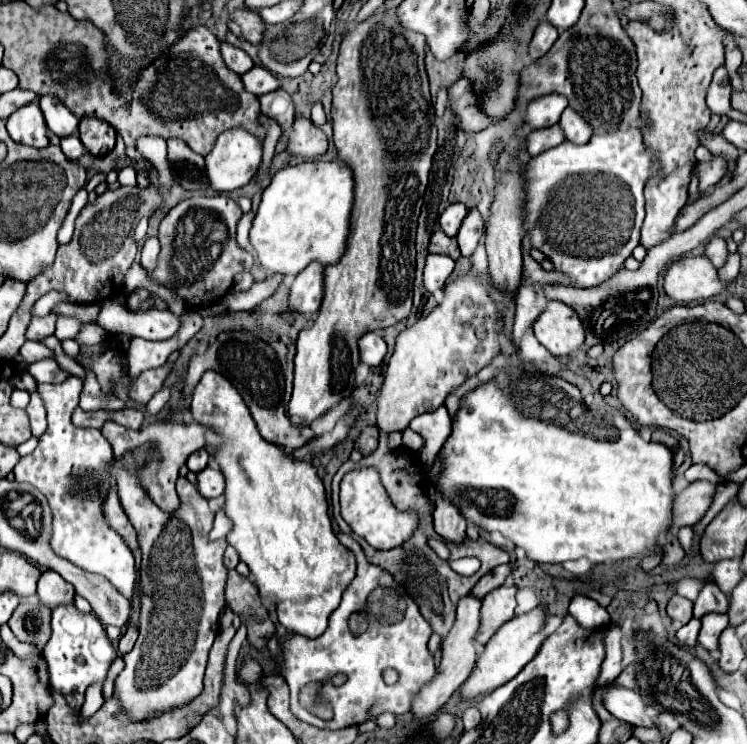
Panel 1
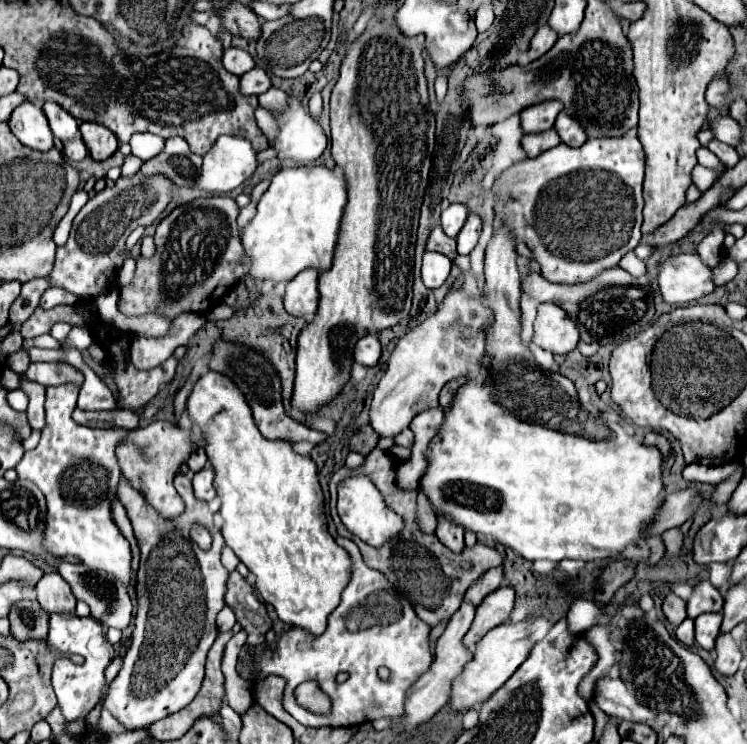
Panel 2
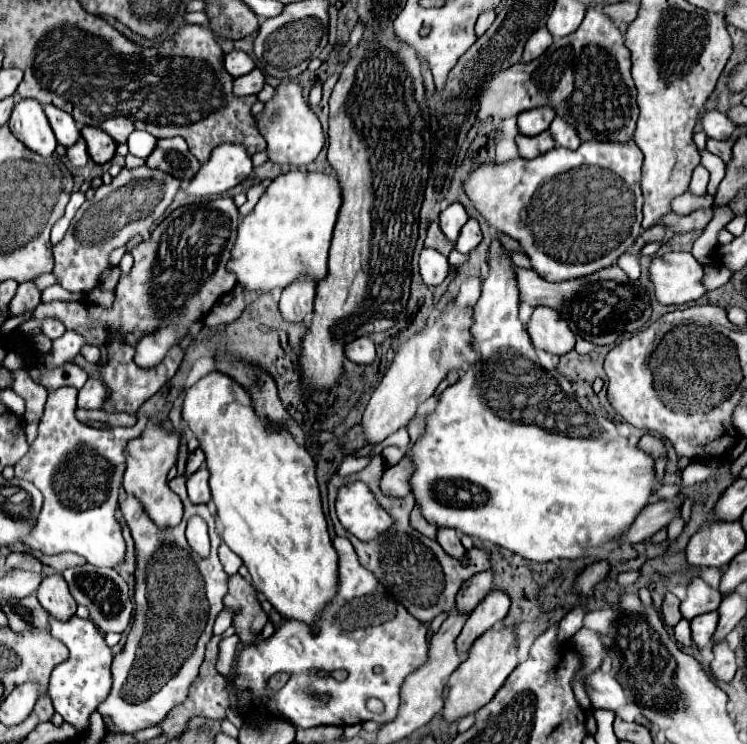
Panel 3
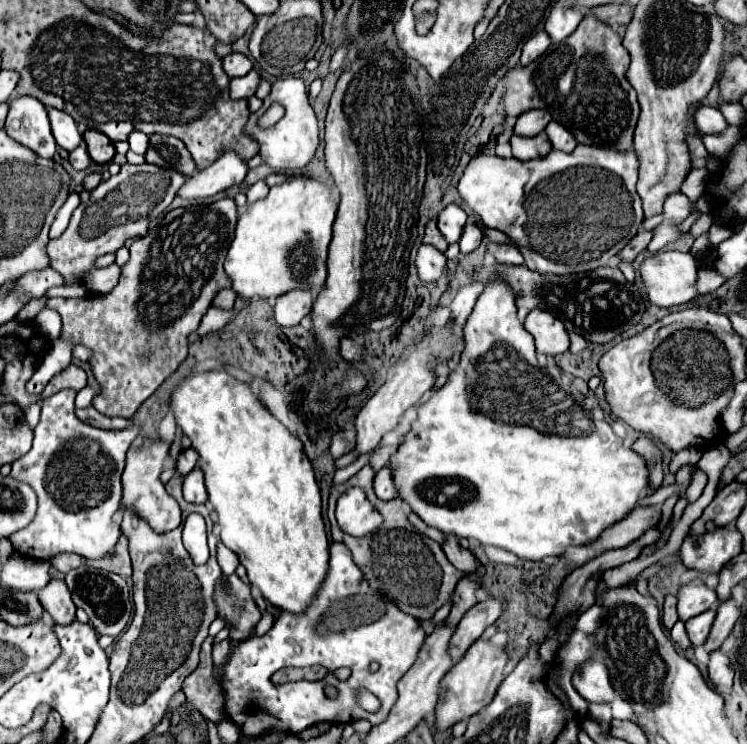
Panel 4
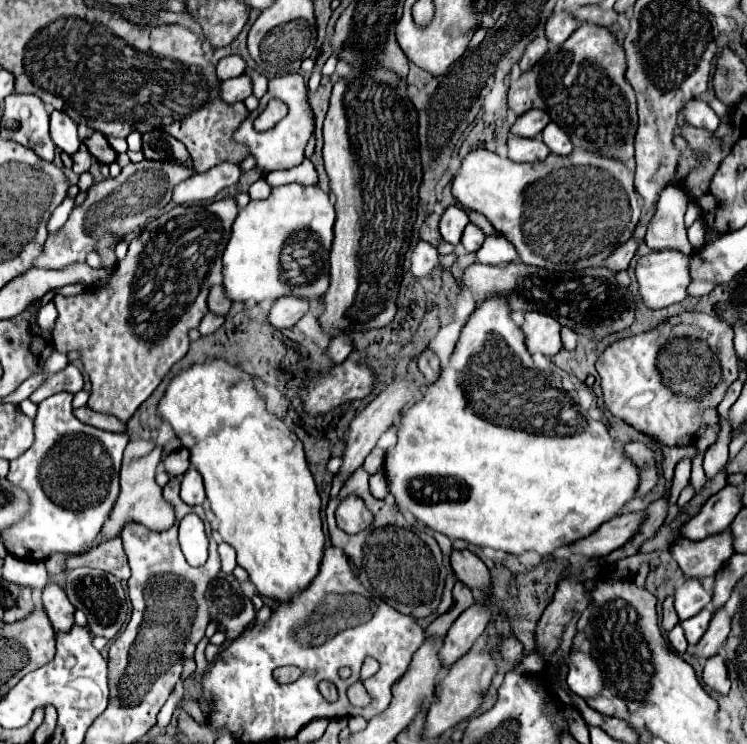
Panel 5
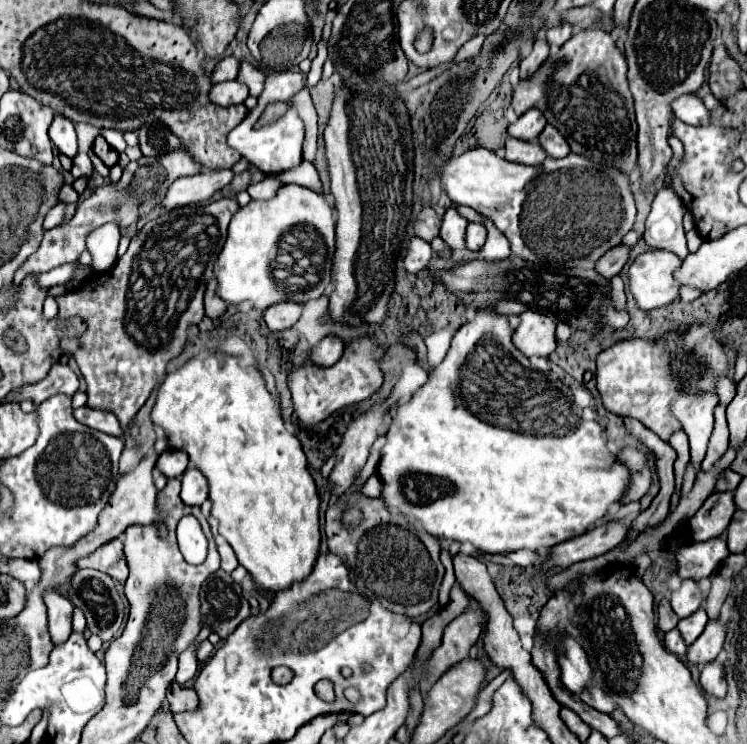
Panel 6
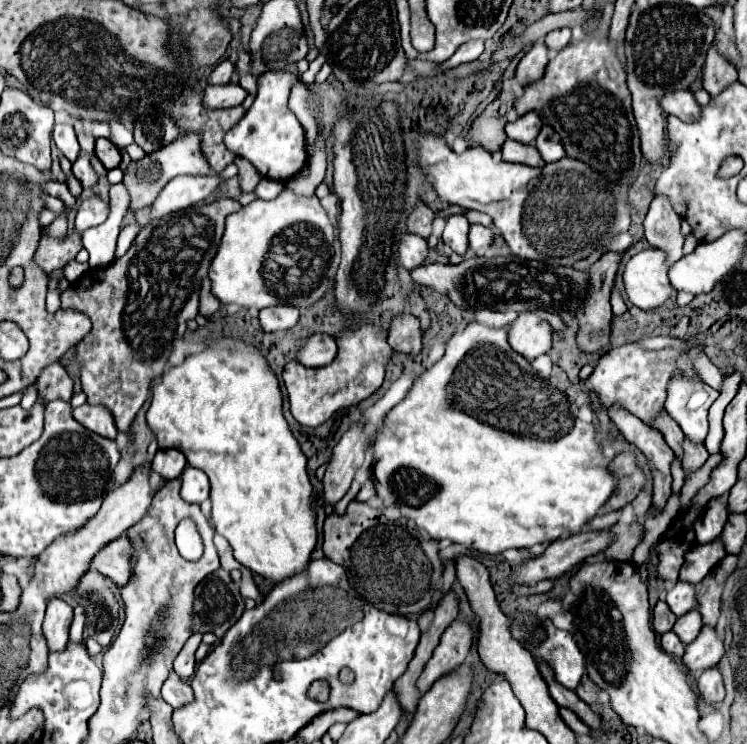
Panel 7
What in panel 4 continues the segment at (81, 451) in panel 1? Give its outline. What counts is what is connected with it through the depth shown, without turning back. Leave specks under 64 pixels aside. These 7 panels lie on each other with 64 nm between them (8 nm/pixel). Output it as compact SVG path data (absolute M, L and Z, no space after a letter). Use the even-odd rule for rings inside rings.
M60 390L48 400L42 400L40 422L34 428L34 444L30 452L12 462L10 476L18 482L32 486L32 490L38 496L34 522L8 536L14 550L24 558L48 560L62 552L74 552L88 560L100 560L102 556L112 552L116 540L120 538L120 526L114 524L112 516L118 510L122 498L120 476L124 470L124 458L130 448L130 442L138 436L138 428L132 426L128 430L100 430L88 426L74 414L74 396L76 392Z

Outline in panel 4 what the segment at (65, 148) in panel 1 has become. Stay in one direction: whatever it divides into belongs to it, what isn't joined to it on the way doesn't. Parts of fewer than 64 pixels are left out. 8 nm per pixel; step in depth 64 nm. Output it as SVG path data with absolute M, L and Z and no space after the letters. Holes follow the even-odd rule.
M80 142L80 146L78 146L74 152L70 152L70 164L72 164L76 170L86 170L90 162L92 162L92 158L90 158L90 154L88 154L88 150L86 150L86 144Z

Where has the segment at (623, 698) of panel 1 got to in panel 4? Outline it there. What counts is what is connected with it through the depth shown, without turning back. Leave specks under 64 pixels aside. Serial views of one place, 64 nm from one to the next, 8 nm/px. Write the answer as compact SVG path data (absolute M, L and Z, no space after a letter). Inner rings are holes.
M588 660L572 676L574 690L588 702L612 702L616 692L608 680L608 670L598 660Z

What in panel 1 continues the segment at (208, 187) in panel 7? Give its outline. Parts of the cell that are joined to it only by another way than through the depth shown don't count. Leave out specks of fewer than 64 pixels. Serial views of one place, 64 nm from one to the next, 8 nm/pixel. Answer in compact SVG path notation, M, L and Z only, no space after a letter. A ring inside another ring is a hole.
M236 128L236 130L228 130L228 132L220 134L212 152L204 158L210 188L216 192L230 192L230 190L242 188L256 174L256 170L260 166L260 156L262 156L262 146L250 132Z

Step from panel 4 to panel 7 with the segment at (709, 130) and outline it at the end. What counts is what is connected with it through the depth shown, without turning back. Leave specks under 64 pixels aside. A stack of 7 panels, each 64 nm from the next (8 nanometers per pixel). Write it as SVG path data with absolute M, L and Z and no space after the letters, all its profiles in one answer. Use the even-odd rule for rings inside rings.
M678 90L678 92L666 92L660 96L660 106L666 114L674 114L684 122L696 120L700 116L700 104L696 104L690 90Z

